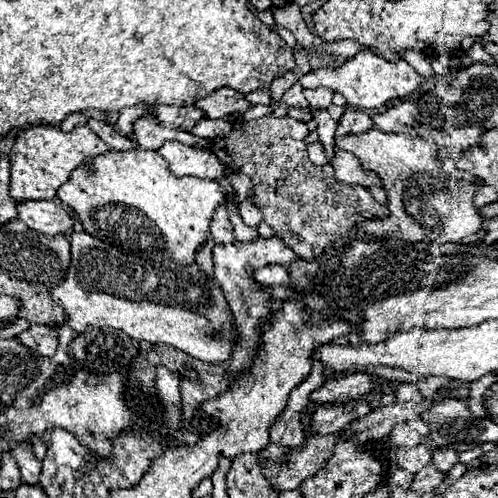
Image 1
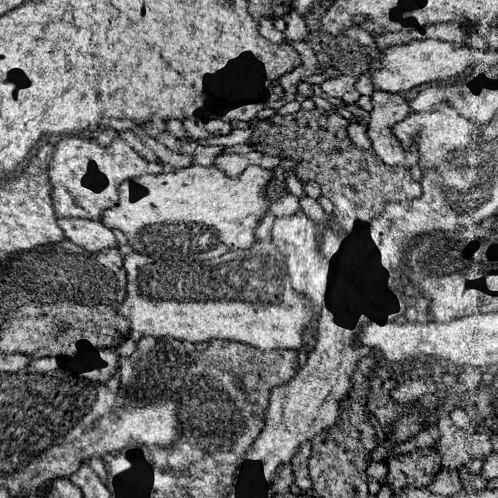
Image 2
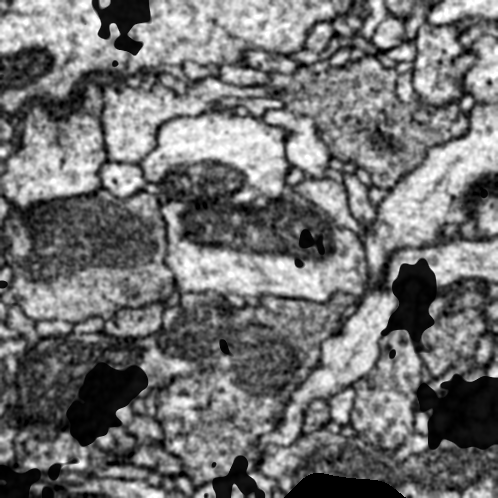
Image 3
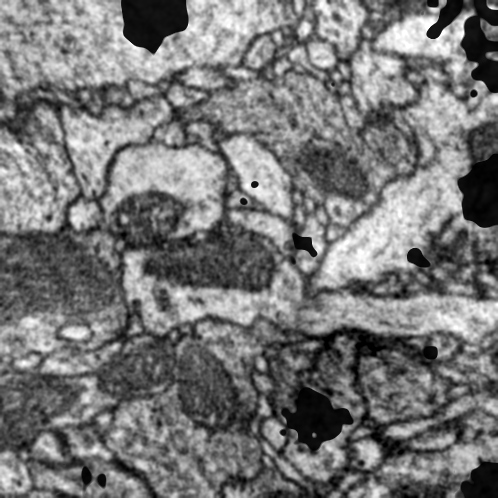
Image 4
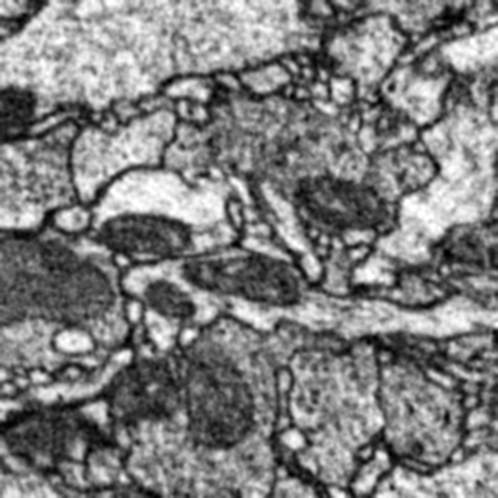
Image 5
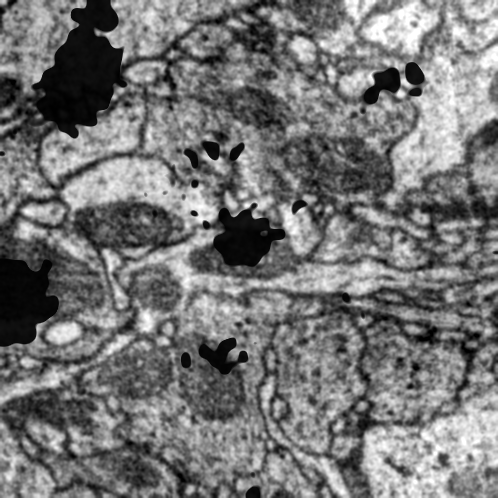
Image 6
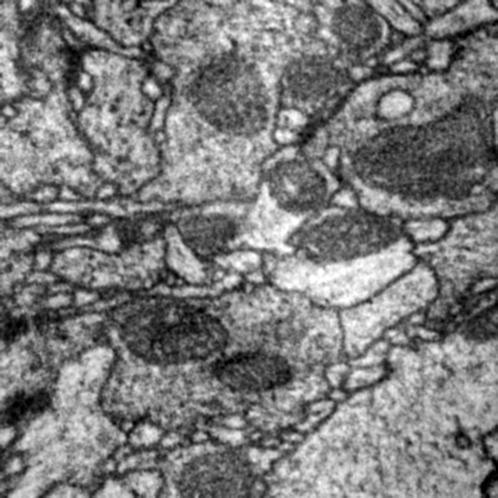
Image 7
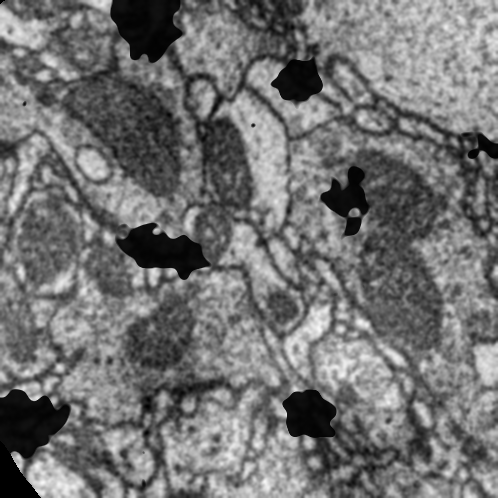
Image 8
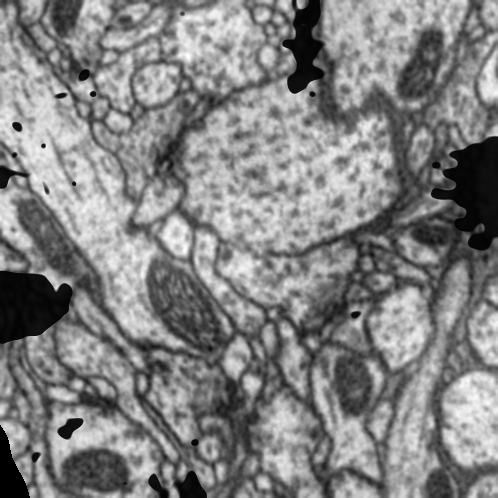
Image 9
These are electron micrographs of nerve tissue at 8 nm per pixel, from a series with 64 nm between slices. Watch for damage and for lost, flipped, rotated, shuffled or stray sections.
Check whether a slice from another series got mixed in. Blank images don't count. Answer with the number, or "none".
9

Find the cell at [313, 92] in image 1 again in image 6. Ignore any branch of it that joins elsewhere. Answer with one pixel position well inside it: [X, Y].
[304, 51]

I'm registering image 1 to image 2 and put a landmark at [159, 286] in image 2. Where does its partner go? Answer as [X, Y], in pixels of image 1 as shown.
[103, 276]

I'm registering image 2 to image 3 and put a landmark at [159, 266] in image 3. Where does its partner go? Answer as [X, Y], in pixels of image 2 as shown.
[121, 311]

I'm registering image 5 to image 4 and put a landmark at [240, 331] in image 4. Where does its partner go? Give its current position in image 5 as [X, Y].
[263, 341]

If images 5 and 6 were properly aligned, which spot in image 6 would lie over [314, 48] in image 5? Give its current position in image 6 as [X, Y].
[272, 8]

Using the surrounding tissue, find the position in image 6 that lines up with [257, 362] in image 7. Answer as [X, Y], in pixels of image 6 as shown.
[246, 117]

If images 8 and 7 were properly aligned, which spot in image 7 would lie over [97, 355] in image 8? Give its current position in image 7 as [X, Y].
[237, 33]

